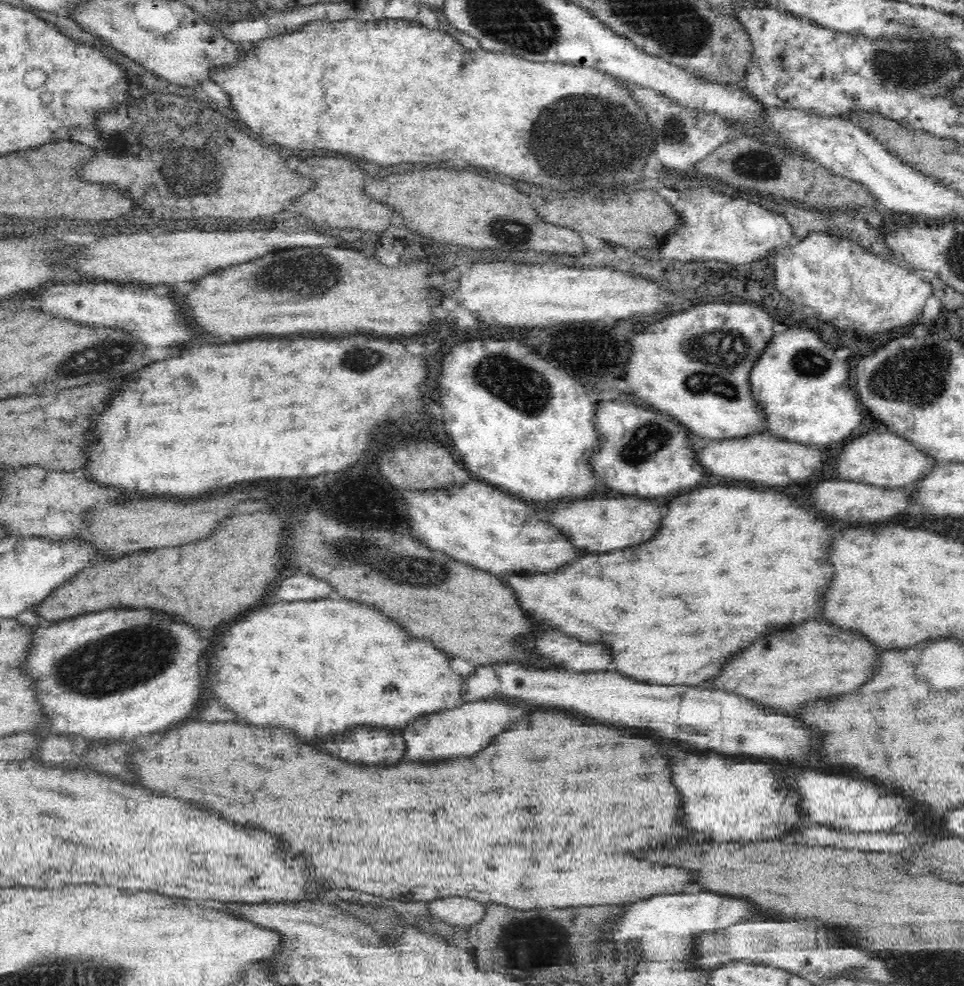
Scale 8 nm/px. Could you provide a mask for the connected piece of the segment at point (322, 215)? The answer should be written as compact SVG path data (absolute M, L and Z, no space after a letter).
M321 158L316 162L315 168L308 164L308 176L314 176L314 186L306 194L292 200L292 206L306 218L334 228L360 228L372 232L384 230L388 226L392 210L382 202L366 198L362 190L364 174L354 162L342 158Z

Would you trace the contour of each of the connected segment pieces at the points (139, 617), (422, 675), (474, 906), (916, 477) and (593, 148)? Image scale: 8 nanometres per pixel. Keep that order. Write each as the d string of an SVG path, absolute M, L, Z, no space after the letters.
M120 608L120 610L104 610L104 612L94 612L94 614L80 615L78 618L68 618L56 626L53 623L40 623L36 630L36 656L32 656L32 668L36 670L44 670L44 672L36 672L36 676L40 676L40 692L44 692L44 688L48 690L48 694L44 696L44 704L48 704L45 708L45 714L48 716L46 727L52 734L56 735L80 735L85 739L122 739L124 741L132 741L140 735L148 735L151 732L161 732L175 725L190 722L190 718L196 714L203 704L204 697L204 676L202 676L202 658L206 654L208 658L208 648L212 646L212 642L206 636L200 636L196 626L190 626L186 622L180 622L176 616L168 614L161 609L140 608L140 610L130 610L130 608Z
M356 600L272 604L250 612L240 622L228 626L212 650L212 668L208 676L212 694L248 722L290 728L301 743L310 746L320 744L334 736L334 732L350 726L378 724L406 728L408 722L420 716L459 708L465 698L462 686L467 682L450 666L450 656L444 649L434 646L432 640L414 638L400 622Z
M438 898L430 902L430 913L436 920L454 928L468 928L487 916L486 904L472 898Z
M864 431L854 439L844 443L842 451L836 456L836 470L840 472L842 479L851 481L864 481L868 484L881 487L907 487L922 482L940 461L920 447L912 443L908 438L898 438L894 432L866 432Z
M350 17L338 22L311 20L293 31L288 31L281 35L268 35L263 39L252 42L250 48L242 51L239 59L234 61L231 65L210 67L209 78L228 94L230 104L232 104L231 107L238 112L240 120L242 120L250 130L254 130L256 134L262 136L262 144L270 144L270 142L274 140L276 144L282 144L284 148L300 148L300 150L326 148L326 150L334 150L334 152L356 154L356 156L362 156L362 158L366 158L366 160L372 160L372 162L376 162L376 164L380 164L380 166L390 166L390 164L400 164L400 162L444 162L444 160L454 160L454 158L466 160L466 158L470 156L470 164L472 164L472 166L484 166L484 168L490 168L490 170L494 170L494 172L502 172L502 174L506 174L506 176L512 176L512 178L518 178L518 180L524 180L524 182L532 182L532 184L552 186L552 188L556 188L556 190L572 190L572 188L590 188L590 186L600 186L600 188L606 186L606 188L608 188L608 186L620 184L620 182L634 182L634 180L638 180L640 172L643 172L644 170L646 160L652 155L653 134L652 131L649 130L649 122L647 121L647 118L645 118L645 112L641 110L641 108L629 98L629 94L619 86L616 77L612 77L612 75L600 72L594 68L576 66L575 64L531 61L525 57L513 55L512 53L489 51L482 48L473 51L464 47L456 37L445 33L443 30L426 28L424 25L415 24L406 19L360 20L356 19L356 17Z

